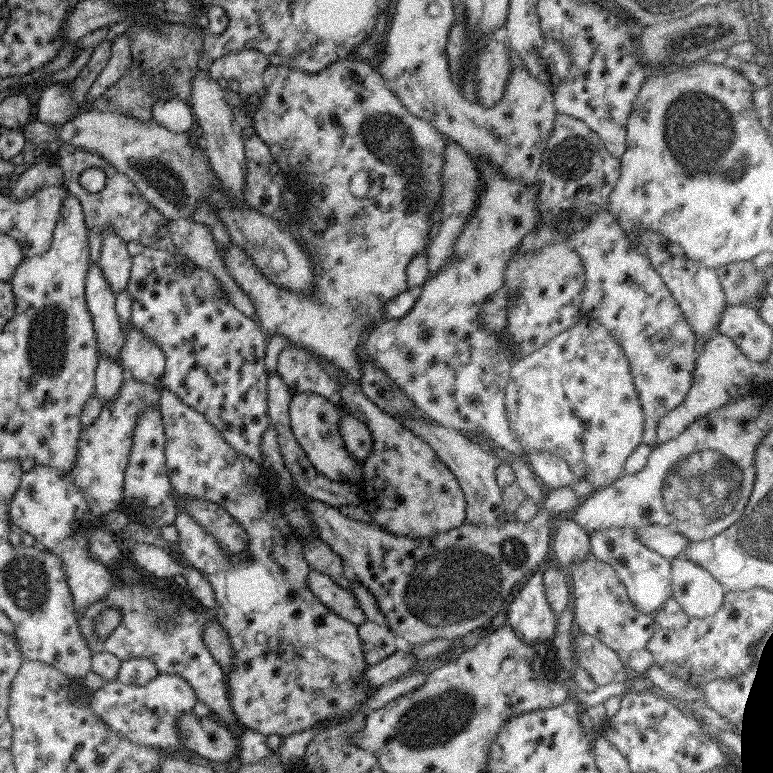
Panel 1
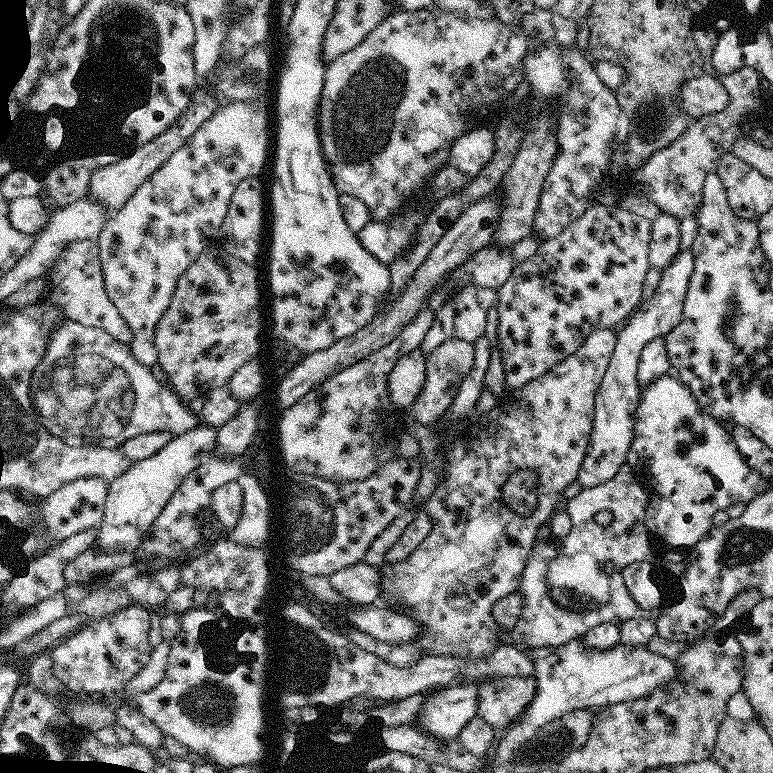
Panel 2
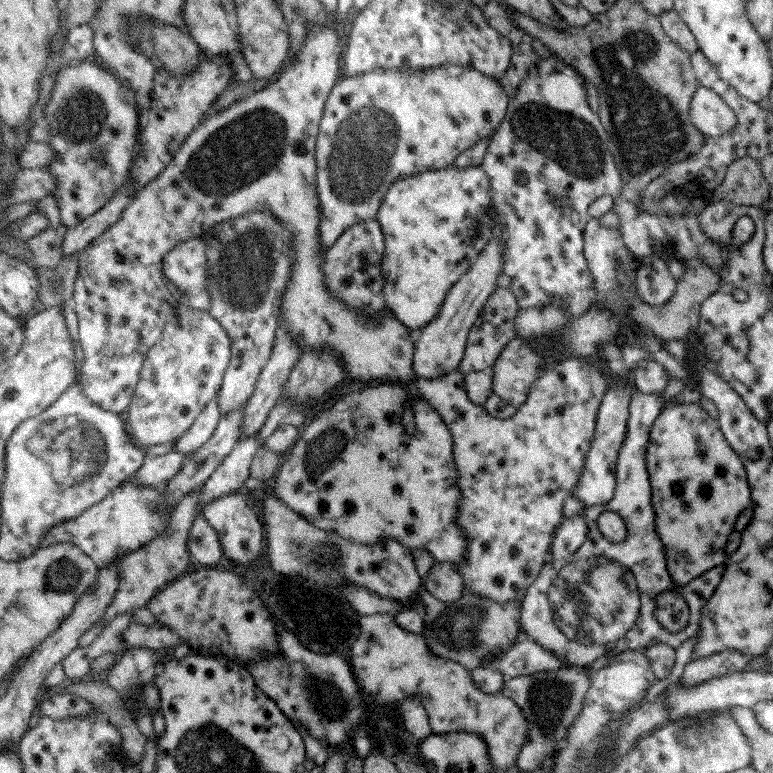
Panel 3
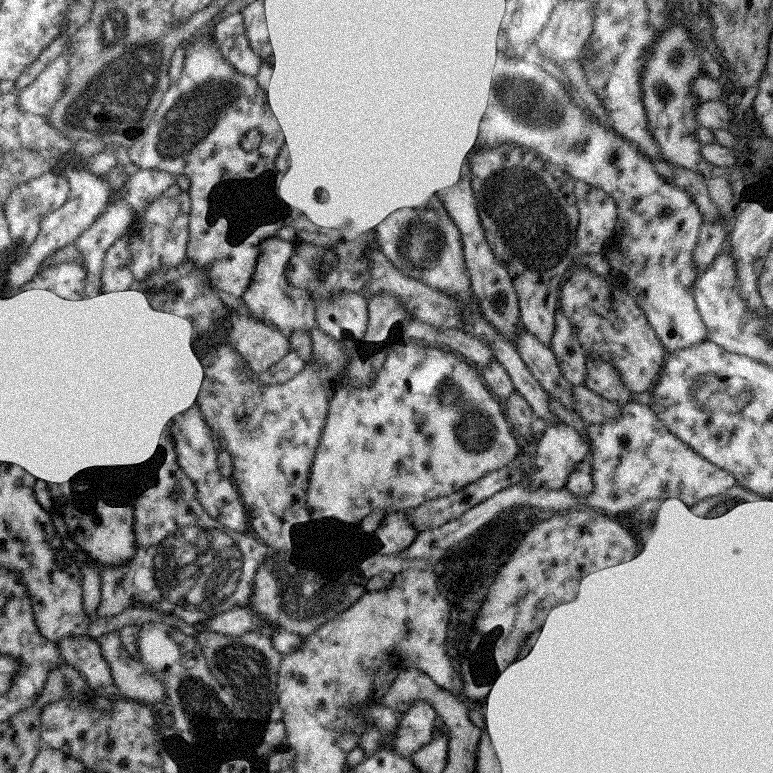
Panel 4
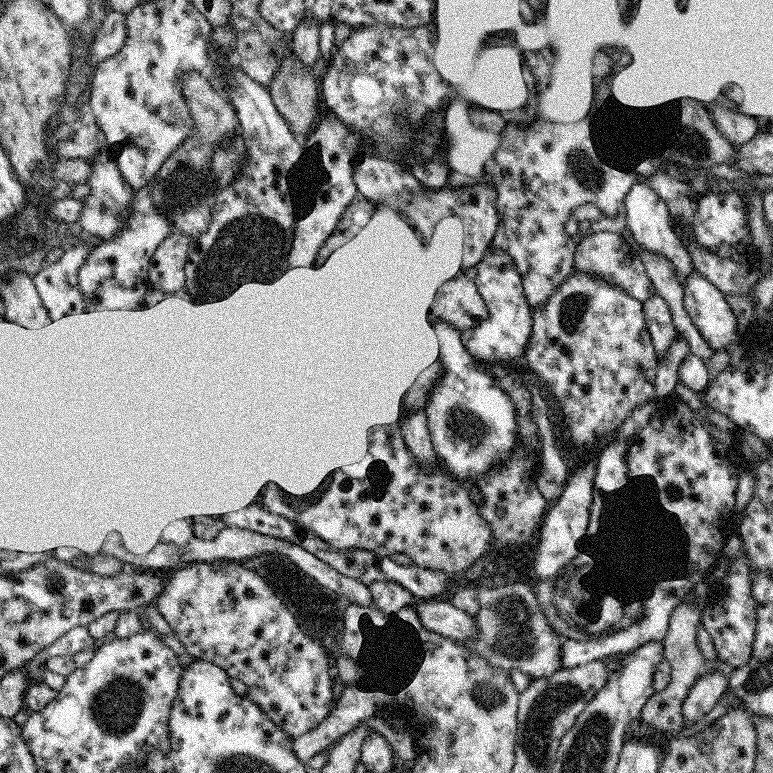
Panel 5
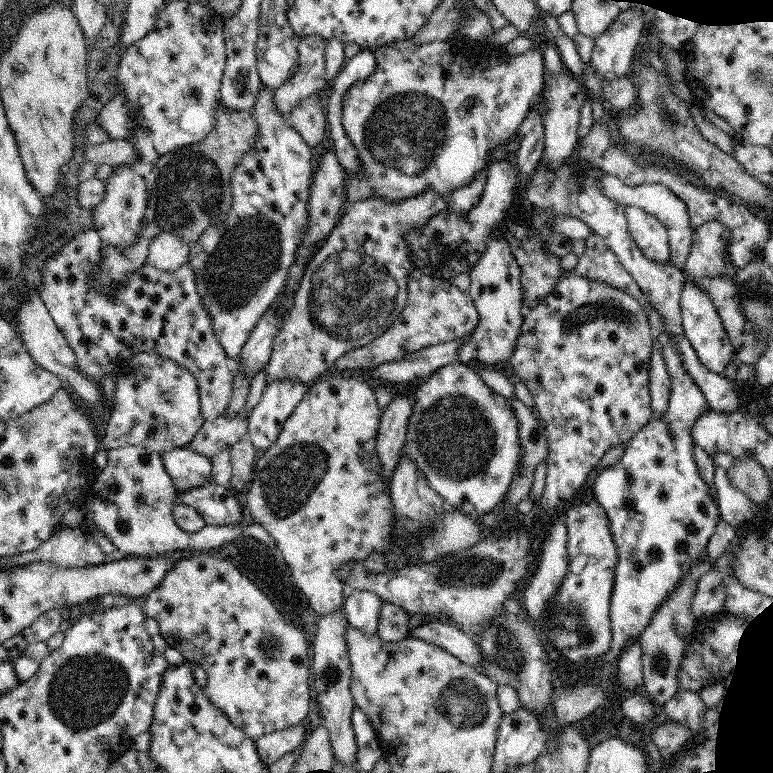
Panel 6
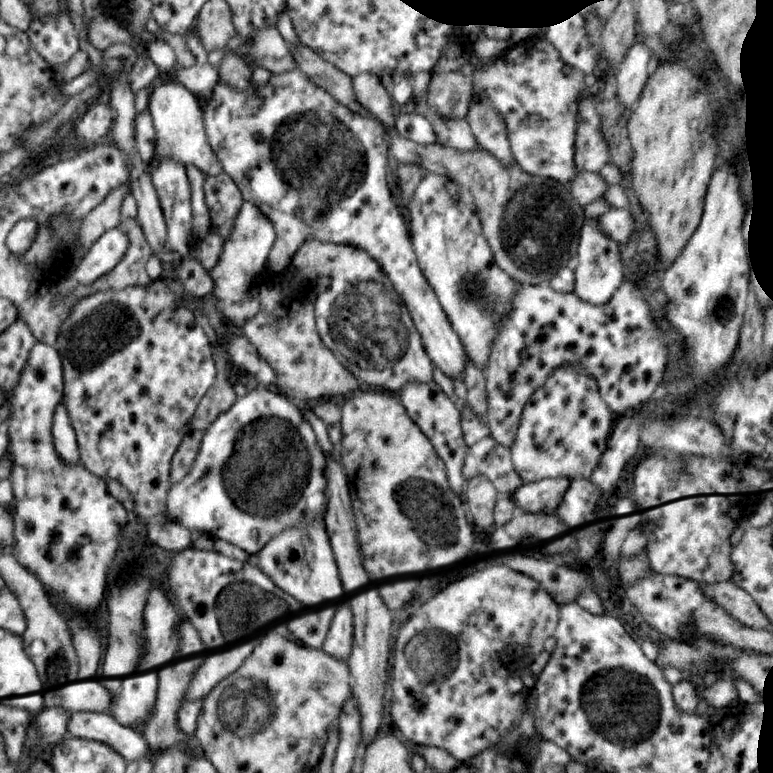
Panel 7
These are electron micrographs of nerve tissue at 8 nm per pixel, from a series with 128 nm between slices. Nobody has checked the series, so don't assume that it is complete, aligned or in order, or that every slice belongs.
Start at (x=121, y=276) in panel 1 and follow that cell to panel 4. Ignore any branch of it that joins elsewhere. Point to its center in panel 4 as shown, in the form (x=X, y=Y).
(x=115, y=279)

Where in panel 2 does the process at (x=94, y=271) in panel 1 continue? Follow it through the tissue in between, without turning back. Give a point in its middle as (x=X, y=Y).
(x=619, y=397)

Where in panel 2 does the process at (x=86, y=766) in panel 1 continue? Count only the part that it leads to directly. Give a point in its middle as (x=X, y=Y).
(x=678, y=725)

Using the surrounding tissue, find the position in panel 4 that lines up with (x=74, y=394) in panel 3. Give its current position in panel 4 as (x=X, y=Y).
(x=702, y=334)

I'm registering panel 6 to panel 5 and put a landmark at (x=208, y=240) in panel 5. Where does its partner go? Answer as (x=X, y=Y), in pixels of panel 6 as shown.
(x=213, y=235)

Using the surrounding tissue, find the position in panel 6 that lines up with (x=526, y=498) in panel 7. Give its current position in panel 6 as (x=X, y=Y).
(x=190, y=462)

